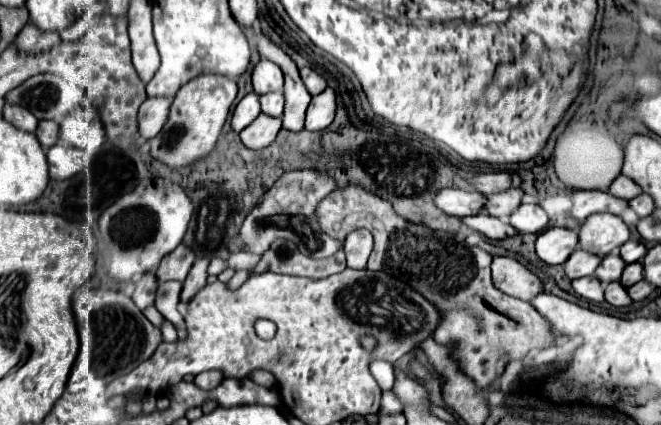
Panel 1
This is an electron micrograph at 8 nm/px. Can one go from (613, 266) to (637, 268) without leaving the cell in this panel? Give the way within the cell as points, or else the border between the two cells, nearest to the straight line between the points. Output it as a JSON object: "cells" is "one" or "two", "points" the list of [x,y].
{"cells":"two","points":[[619,282],[619,279],[623,274],[626,264]]}

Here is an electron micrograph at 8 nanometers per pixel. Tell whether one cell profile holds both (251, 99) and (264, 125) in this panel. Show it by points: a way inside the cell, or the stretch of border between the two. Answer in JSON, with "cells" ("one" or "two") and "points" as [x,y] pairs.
{"cells":"two","points":[[239,132],[243,131],[245,127],[251,125],[251,123],[253,123],[253,121],[255,121],[255,119],[257,119],[257,117],[262,112]]}

